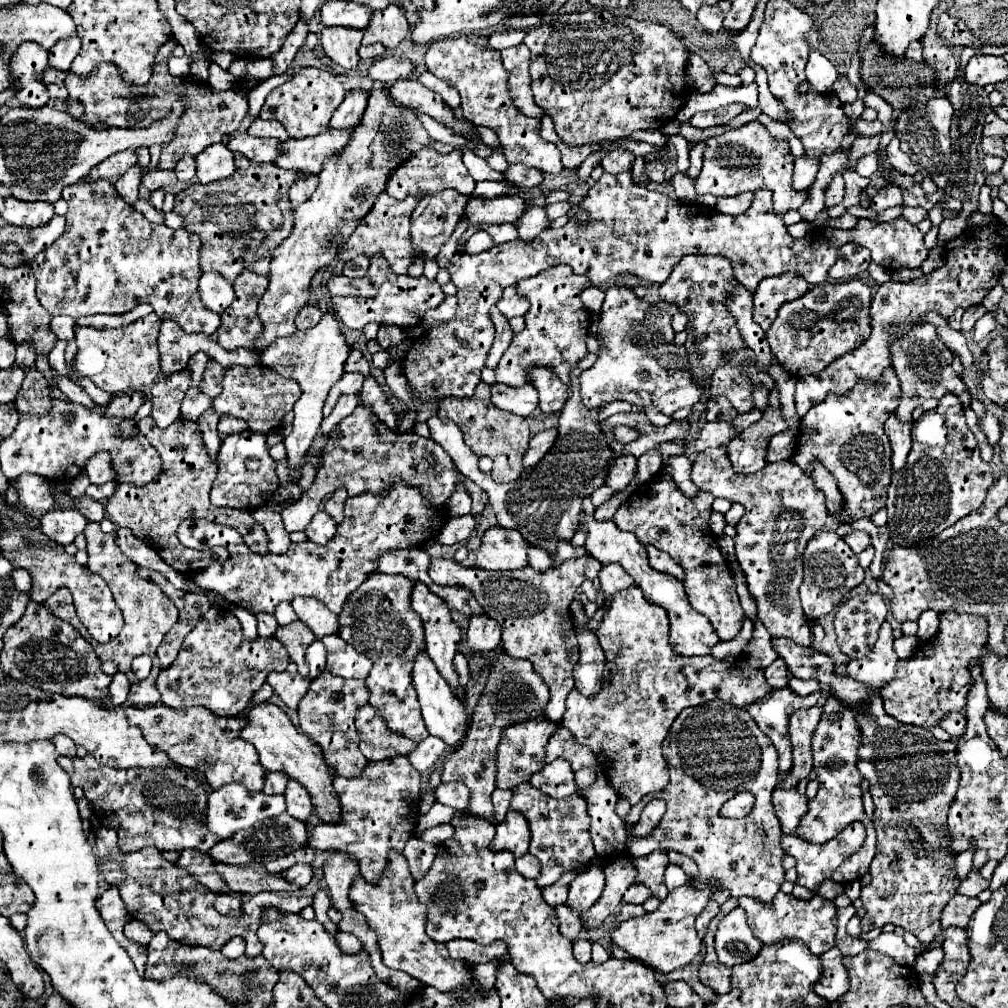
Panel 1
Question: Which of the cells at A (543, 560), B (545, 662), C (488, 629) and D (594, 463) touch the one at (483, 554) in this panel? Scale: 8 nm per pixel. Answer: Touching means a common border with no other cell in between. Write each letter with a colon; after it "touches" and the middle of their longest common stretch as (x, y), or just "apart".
A: touches (527, 555)
B: touches (501, 570)
C: apart
D: touches (516, 531)

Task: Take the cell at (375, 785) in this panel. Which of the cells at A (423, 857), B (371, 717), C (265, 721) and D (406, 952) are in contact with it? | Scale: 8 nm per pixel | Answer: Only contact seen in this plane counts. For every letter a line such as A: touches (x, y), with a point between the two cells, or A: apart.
A: touches (405, 844)
B: touches (385, 759)
C: touches (339, 802)
D: touches (382, 874)

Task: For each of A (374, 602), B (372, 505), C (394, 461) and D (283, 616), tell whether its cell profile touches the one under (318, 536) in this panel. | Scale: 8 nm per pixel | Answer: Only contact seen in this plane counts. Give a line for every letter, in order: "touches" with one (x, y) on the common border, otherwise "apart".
A: apart
B: touches (325, 543)
C: touches (310, 521)
D: apart

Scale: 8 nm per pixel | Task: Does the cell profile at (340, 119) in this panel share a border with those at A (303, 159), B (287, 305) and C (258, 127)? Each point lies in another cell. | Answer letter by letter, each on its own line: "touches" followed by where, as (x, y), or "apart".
A: touches (341, 129)
B: touches (363, 111)
C: apart

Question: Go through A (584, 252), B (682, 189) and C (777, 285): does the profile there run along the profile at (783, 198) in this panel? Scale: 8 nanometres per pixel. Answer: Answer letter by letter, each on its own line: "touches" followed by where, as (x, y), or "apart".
A: touches (771, 199)
B: touches (694, 187)
C: apart

